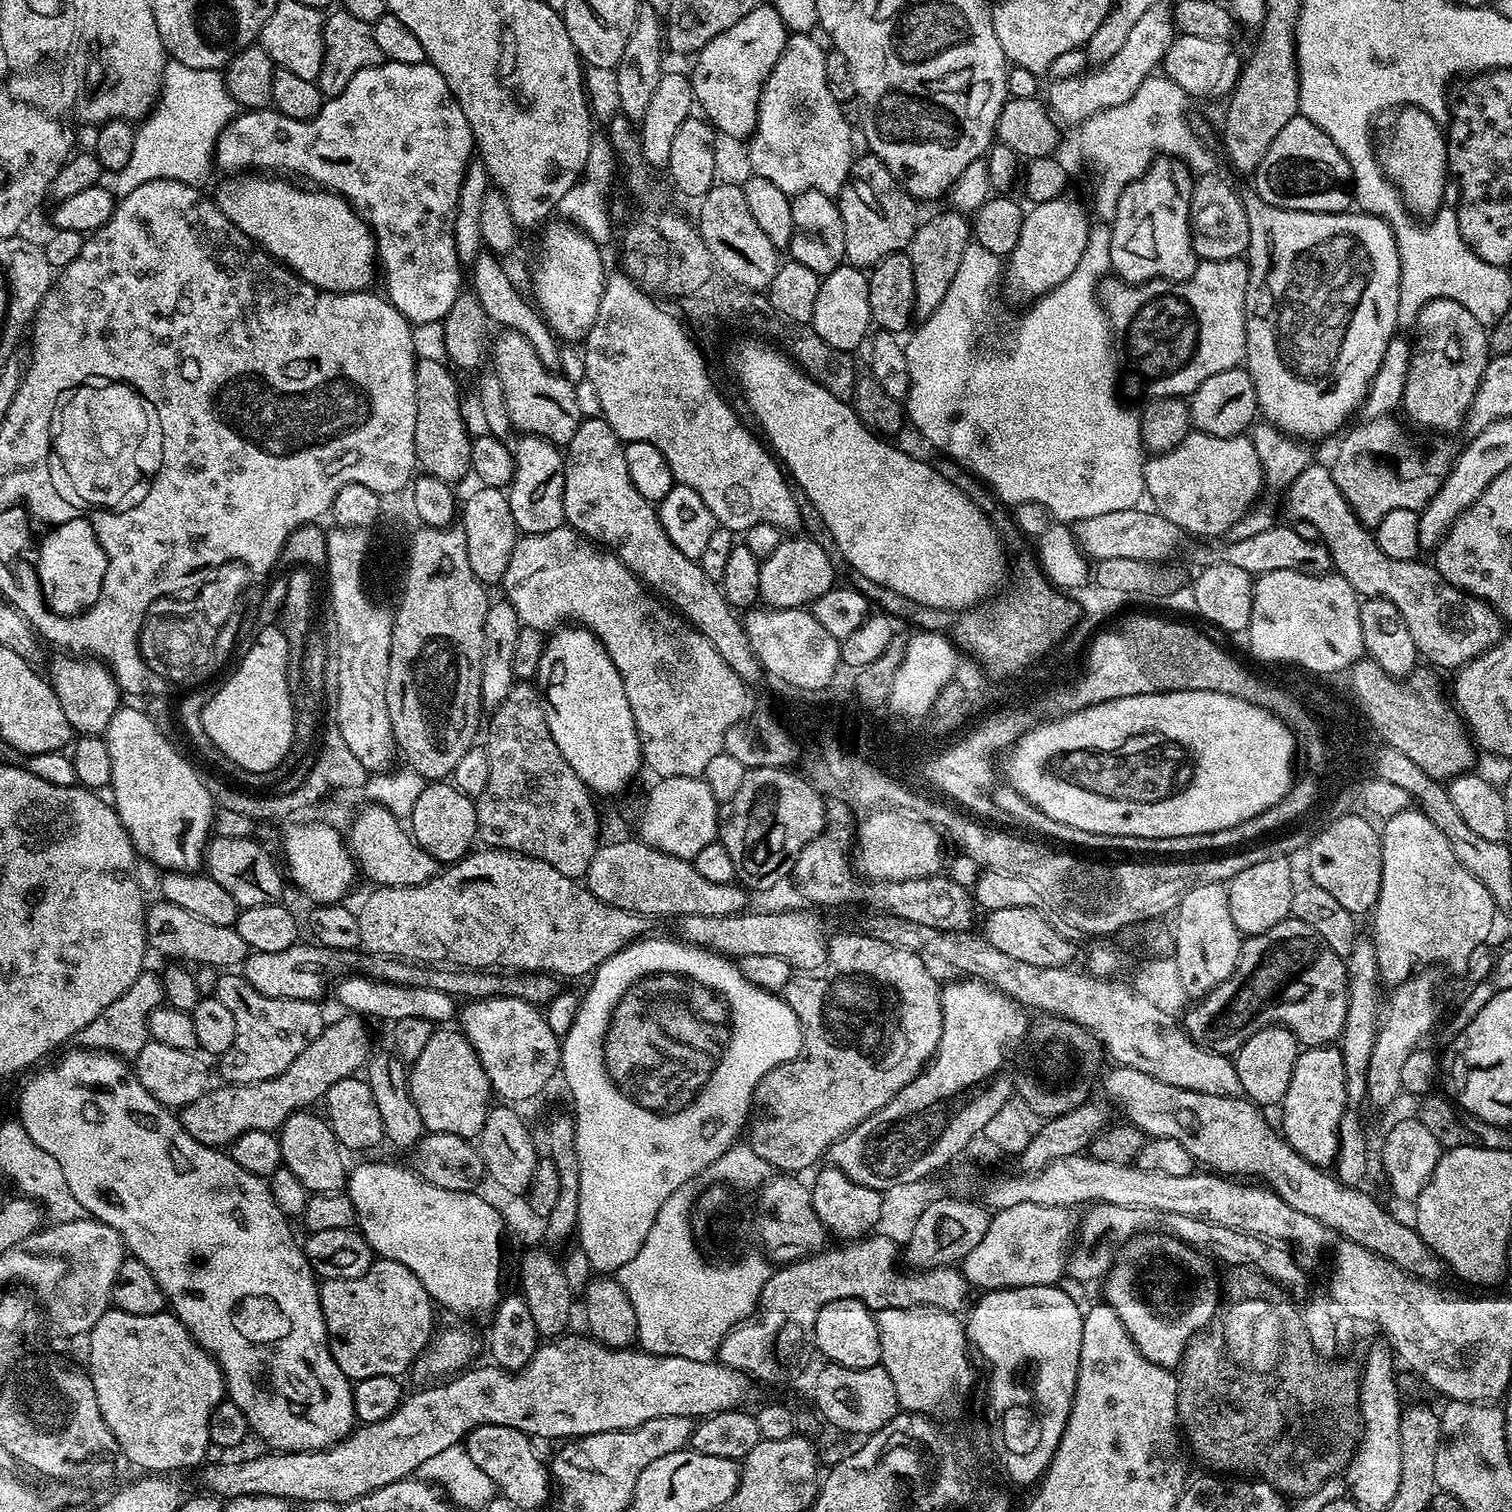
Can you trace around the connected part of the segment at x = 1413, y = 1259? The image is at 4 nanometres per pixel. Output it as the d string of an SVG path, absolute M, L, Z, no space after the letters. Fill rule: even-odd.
M1121 1066L1110 1068L1102 1076L1104 1092L1109 1096L1107 1099L1113 1105L1121 1104L1124 1107L1125 1118L1123 1119L1129 1125L1141 1128L1152 1138L1161 1136L1182 1142L1182 1146L1186 1146L1186 1150L1190 1150L1193 1161L1200 1163L1201 1160L1204 1163L1201 1165L1207 1166L1217 1173L1236 1174L1232 1172L1242 1172L1252 1175L1249 1177L1259 1178L1273 1192L1278 1193L1287 1204L1294 1206L1294 1210L1299 1210L1302 1214L1310 1214L1310 1218L1318 1218L1318 1222L1325 1224L1333 1233L1340 1232L1336 1234L1339 1234L1343 1239L1358 1242L1358 1246L1366 1246L1366 1250L1385 1256L1387 1260L1394 1262L1404 1272L1409 1272L1411 1276L1417 1276L1419 1280L1436 1282L1441 1279L1439 1276L1446 1272L1444 1261L1428 1249L1428 1244L1422 1242L1422 1238L1416 1233L1416 1229L1411 1223L1403 1224L1402 1221L1395 1220L1370 1193L1363 1192L1365 1190L1363 1187L1348 1187L1342 1181L1337 1180L1331 1171L1314 1165L1306 1158L1299 1156L1289 1146L1283 1135L1277 1129L1275 1132L1268 1125L1267 1118L1260 1113L1263 1111L1243 1095L1218 1097L1215 1094L1198 1093L1192 1089L1167 1085L1140 1070Z

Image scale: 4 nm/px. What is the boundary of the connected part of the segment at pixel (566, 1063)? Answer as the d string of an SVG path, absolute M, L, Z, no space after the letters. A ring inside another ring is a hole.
M653 935L651 938L641 938L632 944L627 944L618 950L606 962L597 966L591 973L592 985L588 993L580 996L580 1005L574 1026L562 1038L560 1046L559 1071L564 1072L564 1084L572 1095L572 1104L576 1107L574 1119L576 1122L576 1149L578 1150L578 1222L575 1235L578 1237L578 1247L590 1258L590 1266L596 1274L616 1274L620 1268L638 1252L658 1210L670 1194L681 1191L695 1178L699 1172L707 1173L712 1163L731 1148L736 1136L741 1135L752 1107L752 1095L758 1082L770 1070L779 1064L788 1064L797 1059L804 1051L804 1035L800 1029L798 1018L792 1007L784 1001L783 995L767 992L757 984L751 984L740 973L739 963L719 952L710 952L697 944L687 943L679 938L663 940Z

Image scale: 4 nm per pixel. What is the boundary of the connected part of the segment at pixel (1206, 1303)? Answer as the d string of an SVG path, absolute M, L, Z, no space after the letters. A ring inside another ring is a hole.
M1145 1230L1131 1236L1122 1255L1103 1277L1103 1299L1122 1318L1134 1346L1150 1362L1172 1370L1181 1363L1193 1336L1215 1318L1221 1303L1213 1261L1163 1230Z

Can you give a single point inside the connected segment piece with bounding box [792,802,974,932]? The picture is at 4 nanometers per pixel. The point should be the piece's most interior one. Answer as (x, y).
(825, 874)

